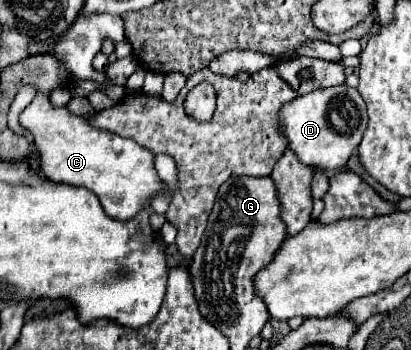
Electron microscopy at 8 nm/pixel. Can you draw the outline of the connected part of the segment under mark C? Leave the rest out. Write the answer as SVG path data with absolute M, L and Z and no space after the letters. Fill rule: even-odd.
M37 95L19 115L19 125L27 127L41 153L41 167L49 181L93 191L105 213L117 221L135 219L143 205L165 185L155 169L155 153L133 139L111 135L91 127L83 117L69 115L65 107L53 109L49 97Z

